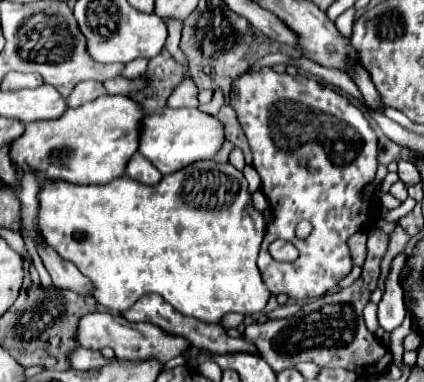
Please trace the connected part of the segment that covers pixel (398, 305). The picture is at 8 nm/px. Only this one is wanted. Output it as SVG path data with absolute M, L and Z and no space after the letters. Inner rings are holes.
M399 252L393 262L391 262L391 270L389 276L385 280L385 292L383 298L379 302L379 326L387 332L393 332L395 328L399 328L405 320L405 302L403 302L403 288L399 284L399 274L405 266L407 254Z

